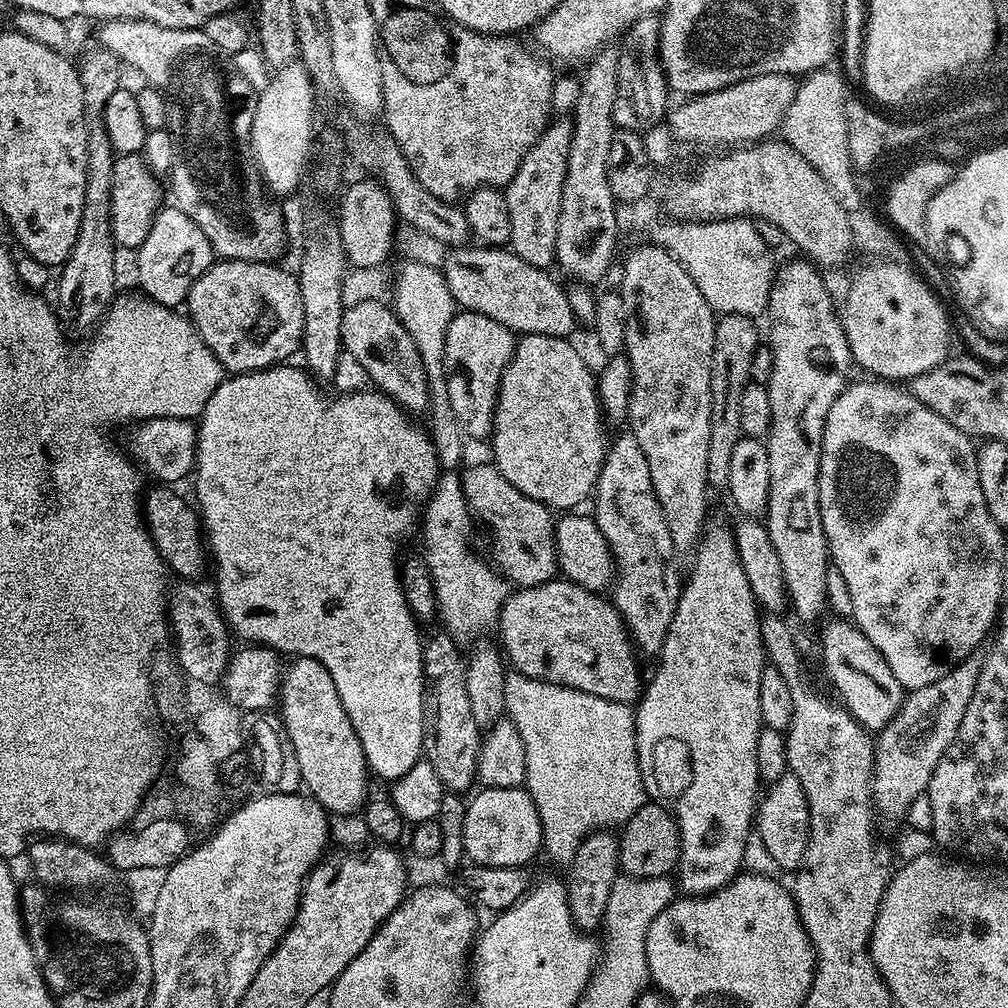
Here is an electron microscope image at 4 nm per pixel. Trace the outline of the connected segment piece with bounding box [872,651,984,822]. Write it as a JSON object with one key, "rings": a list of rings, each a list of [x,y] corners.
{"rings":[[[979,651],[971,654],[954,665],[938,682],[930,682],[930,686],[913,688],[900,703],[898,714],[892,721],[881,728],[874,740],[876,757],[872,763],[872,802],[877,813],[880,812],[888,820],[903,821],[910,810],[911,803],[919,795],[927,793],[928,783],[934,774],[934,766],[946,754],[946,750],[954,742],[958,734],[958,726],[966,714],[966,706],[970,706],[970,698],[974,698],[974,686],[978,686],[978,674],[982,674],[984,656]]]}

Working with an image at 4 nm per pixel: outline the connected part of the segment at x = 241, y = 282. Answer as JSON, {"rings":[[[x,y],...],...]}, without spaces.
{"rings":[[[217,259],[209,268],[204,271],[200,277],[194,282],[194,286],[190,286],[188,298],[186,301],[186,312],[190,317],[192,325],[196,327],[196,333],[202,338],[202,342],[206,342],[206,346],[210,346],[210,350],[218,358],[218,362],[224,367],[225,373],[239,374],[241,372],[257,372],[263,368],[271,368],[274,364],[283,364],[291,361],[292,355],[301,351],[300,343],[302,342],[302,326],[304,325],[304,315],[302,314],[302,290],[300,289],[299,279],[295,275],[292,276],[281,265],[276,262],[246,262],[245,260],[226,260]]]}

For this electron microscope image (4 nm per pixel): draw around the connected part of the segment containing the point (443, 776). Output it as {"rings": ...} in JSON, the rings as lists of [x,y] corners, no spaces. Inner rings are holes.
{"rings":[[[440,630],[423,643],[423,738],[424,756],[447,791],[462,794],[476,782],[477,754],[482,730],[471,713],[467,697],[465,659],[459,645]]]}

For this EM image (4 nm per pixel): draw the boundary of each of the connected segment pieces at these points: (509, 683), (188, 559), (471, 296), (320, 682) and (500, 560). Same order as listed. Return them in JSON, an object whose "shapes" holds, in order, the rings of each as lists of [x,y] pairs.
{"shapes":[[[[512,670],[504,678],[504,711],[507,719],[512,720],[514,726],[518,726],[518,734],[522,734],[522,746],[526,746],[526,791],[532,795],[532,801],[544,827],[543,851],[546,856],[548,852],[554,863],[567,866],[574,858],[578,846],[582,846],[582,842],[591,832],[619,829],[630,818],[634,818],[634,814],[638,814],[638,810],[646,802],[646,793],[636,753],[636,713],[629,705],[610,702],[606,698],[598,698],[594,694],[579,692],[561,684],[548,684],[544,680],[535,680]]],[[[152,487],[147,489],[142,500],[142,519],[151,531],[152,540],[156,544],[157,550],[160,551],[165,565],[179,579],[199,581],[200,575],[207,568],[209,571],[210,568],[210,556],[206,551],[206,537],[199,511],[191,503],[188,505],[171,487]]],[[[469,242],[447,249],[448,257],[442,263],[444,281],[450,290],[452,299],[461,309],[486,314],[486,318],[494,318],[494,322],[502,322],[514,334],[547,334],[547,336],[571,337],[572,327],[577,327],[574,310],[570,308],[565,285],[559,284],[551,275],[551,271],[530,266],[530,262],[522,262],[516,253],[504,246],[489,246],[479,242]]],[[[298,656],[291,663],[280,677],[278,715],[284,721],[290,742],[294,742],[303,787],[329,814],[359,813],[368,796],[370,773],[362,742],[358,734],[354,734],[354,726],[342,706],[342,698],[338,698],[338,690],[334,690],[334,678],[330,678],[326,666],[314,658]]],[[[485,462],[485,464],[476,464],[473,468],[467,468],[465,467],[462,472],[464,497],[473,517],[479,523],[481,520],[488,527],[489,534],[492,535],[492,556],[490,555],[490,560],[498,569],[500,575],[520,588],[533,588],[553,579],[558,572],[556,525],[553,513],[542,502],[522,494],[522,490],[518,490],[518,486],[510,486],[510,482],[506,482],[506,478],[502,478],[502,474],[495,464]]]]}

